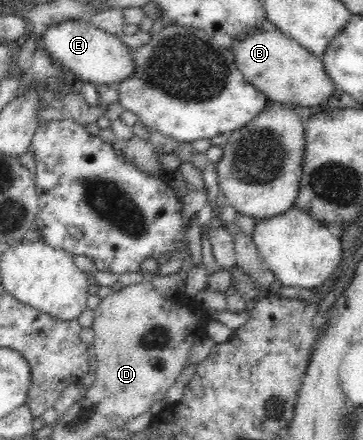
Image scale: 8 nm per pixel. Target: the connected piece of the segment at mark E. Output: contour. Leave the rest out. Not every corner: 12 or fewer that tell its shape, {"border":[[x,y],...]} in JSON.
{"border":[[88,19],[41,32],[51,60],[79,83],[124,80],[134,70],[119,35]]}

